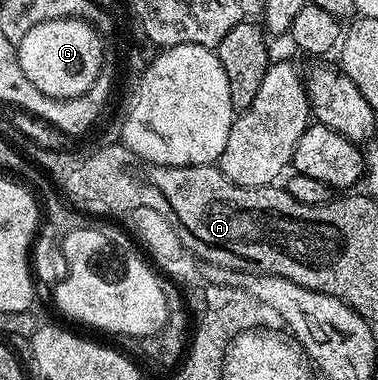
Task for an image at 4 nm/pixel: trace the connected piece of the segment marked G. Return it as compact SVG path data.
M44 20L39 26L31 26L18 42L17 57L27 82L32 82L35 90L51 98L70 100L83 95L96 82L102 72L105 49L98 29L84 20Z

